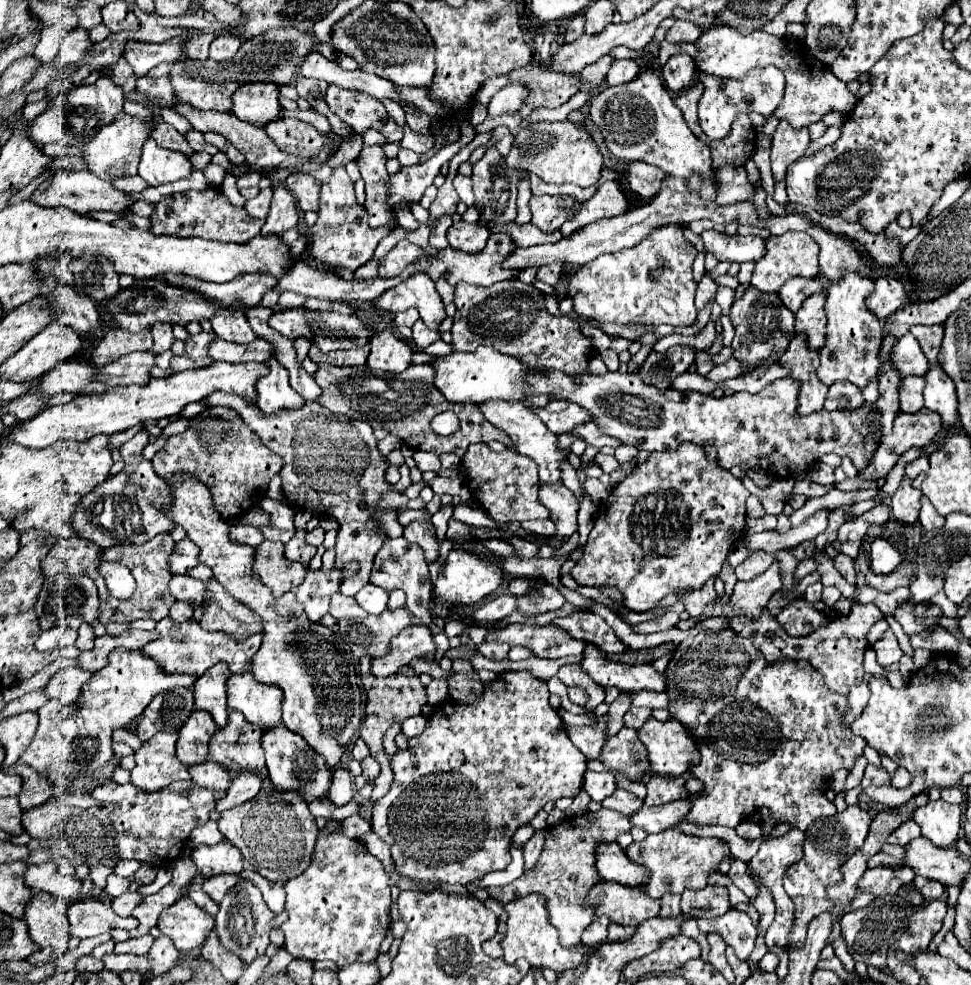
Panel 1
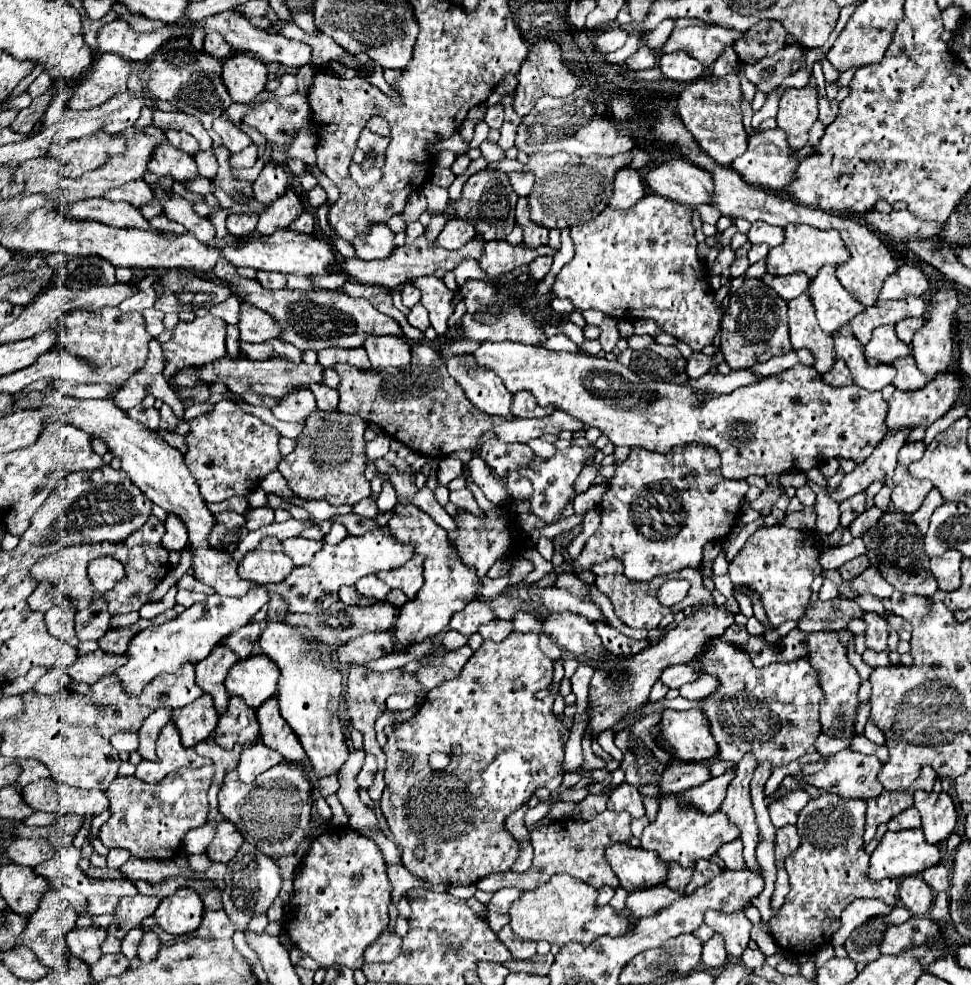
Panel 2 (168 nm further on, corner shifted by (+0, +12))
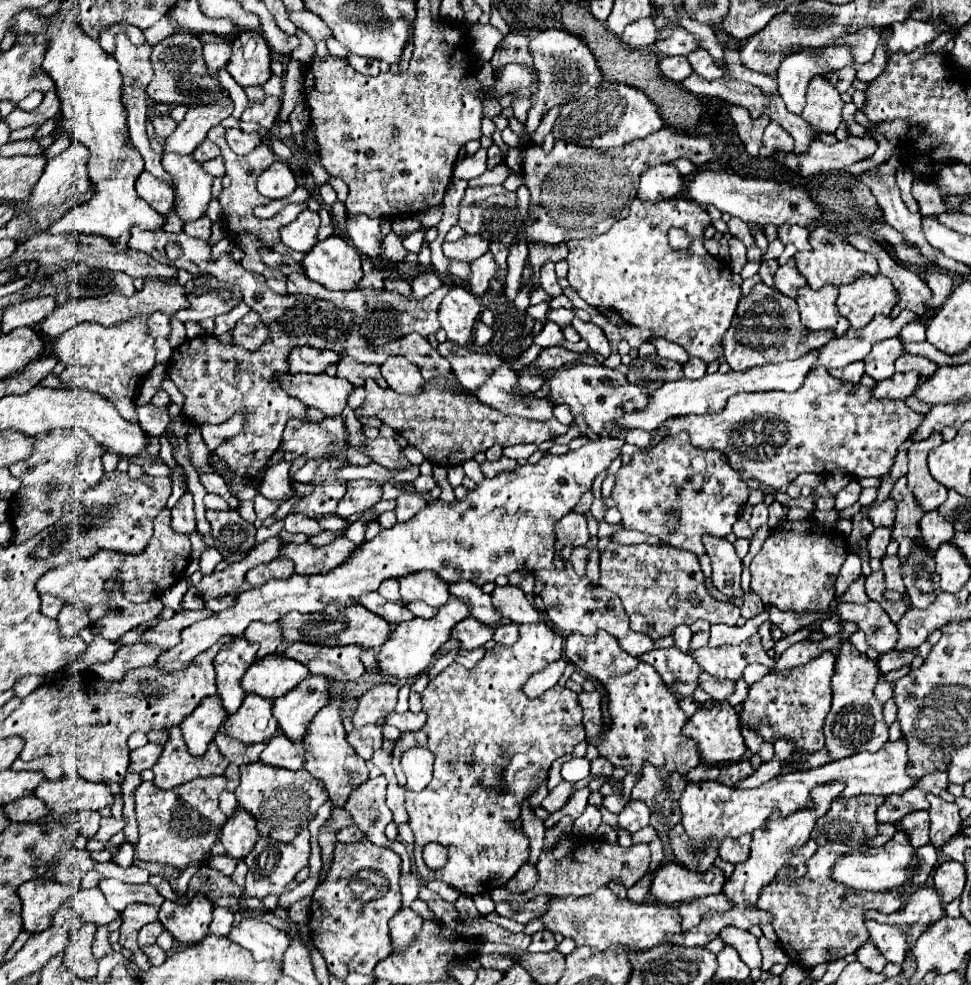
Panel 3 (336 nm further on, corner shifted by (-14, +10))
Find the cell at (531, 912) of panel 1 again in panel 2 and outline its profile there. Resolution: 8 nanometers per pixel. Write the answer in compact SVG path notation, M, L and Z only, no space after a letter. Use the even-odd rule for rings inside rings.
M554 875L548 883L540 885L534 891L524 891L518 901L510 907L510 927L520 939L532 941L548 941L552 945L566 945L570 941L592 943L602 935L626 935L634 927L634 919L616 913L610 905L596 905L596 889L574 879L570 875Z

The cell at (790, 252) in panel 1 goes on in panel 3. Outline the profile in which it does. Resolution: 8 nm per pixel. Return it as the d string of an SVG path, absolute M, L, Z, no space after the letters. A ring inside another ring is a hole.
M818 225L812 233L810 233L810 251L798 251L794 255L796 261L796 269L806 277L808 285L812 289L822 289L824 285L844 285L844 283L852 283L856 277L868 273L868 275L876 275L878 273L878 265L876 259L870 253L858 251L856 247L852 247L846 237L842 233L836 233L834 229L828 229L824 225Z

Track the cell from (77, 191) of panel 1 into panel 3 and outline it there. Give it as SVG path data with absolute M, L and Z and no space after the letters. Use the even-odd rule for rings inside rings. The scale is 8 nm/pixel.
M144 171L138 177L136 193L138 193L140 199L144 199L160 215L166 215L174 207L174 191L172 191L172 187L166 181L162 181L158 177L152 177L148 171Z

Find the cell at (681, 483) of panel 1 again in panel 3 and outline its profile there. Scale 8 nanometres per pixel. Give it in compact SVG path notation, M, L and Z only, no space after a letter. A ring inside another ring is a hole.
M686 433L666 437L656 447L646 451L636 451L632 455L632 461L628 465L622 465L616 473L616 485L612 489L612 499L616 503L616 509L622 513L622 527L624 529L636 529L648 535L658 537L664 545L686 549L698 557L706 553L702 545L702 537L726 537L732 533L732 525L738 521L742 507L748 499L748 485L740 481L738 473L728 465L728 459L724 453L716 453L712 449L696 449L692 447Z

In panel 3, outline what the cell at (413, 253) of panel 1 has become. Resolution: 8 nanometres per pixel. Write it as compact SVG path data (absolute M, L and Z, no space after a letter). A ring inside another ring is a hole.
M366 215L348 217L348 237L354 243L354 247L362 253L362 257L378 261L380 251L384 247L382 221L370 219ZM366 253L372 253L372 255L366 255Z

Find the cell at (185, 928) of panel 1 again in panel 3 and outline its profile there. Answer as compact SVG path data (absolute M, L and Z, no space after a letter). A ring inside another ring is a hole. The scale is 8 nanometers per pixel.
M196 893L190 903L178 905L176 901L164 901L160 907L160 923L180 943L192 945L208 935L214 905L204 893Z

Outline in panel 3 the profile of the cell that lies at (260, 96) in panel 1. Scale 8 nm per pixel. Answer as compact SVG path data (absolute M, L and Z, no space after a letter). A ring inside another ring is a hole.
M256 31L240 33L232 43L232 57L226 71L240 87L260 87L270 77L270 47Z

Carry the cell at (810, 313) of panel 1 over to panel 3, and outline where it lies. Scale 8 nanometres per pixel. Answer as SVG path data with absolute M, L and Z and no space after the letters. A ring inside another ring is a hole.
M880 273L876 277L858 277L848 285L840 285L838 291L840 295L836 299L836 309L842 313L842 317L850 321L854 329L862 329L864 325L868 325L874 315L888 315L890 309L898 303L892 283L888 281L888 277L882 277Z

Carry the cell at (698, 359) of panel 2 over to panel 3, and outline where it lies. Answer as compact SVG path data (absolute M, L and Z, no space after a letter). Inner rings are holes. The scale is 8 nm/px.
M692 357L688 363L684 363L684 375L686 375L688 379L700 379L700 377L706 375L706 367L708 367L708 365L706 365L704 361Z

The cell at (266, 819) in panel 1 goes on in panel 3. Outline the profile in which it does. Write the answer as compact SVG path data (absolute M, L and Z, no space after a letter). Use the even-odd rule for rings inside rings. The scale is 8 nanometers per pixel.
M260 761L248 763L240 767L240 785L234 791L240 809L252 813L258 823L258 833L262 837L272 837L276 841L294 841L300 831L300 825L308 825L308 821L316 815L318 807L328 799L328 791L314 779L306 769L290 771L272 765L264 765Z

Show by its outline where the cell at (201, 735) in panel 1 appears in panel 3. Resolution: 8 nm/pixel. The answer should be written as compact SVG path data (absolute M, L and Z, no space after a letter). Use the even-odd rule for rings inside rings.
M218 695L206 697L182 723L182 735L188 745L188 751L192 755L204 755L208 749L208 743L218 733L220 725L226 721L228 713L222 707L222 701Z

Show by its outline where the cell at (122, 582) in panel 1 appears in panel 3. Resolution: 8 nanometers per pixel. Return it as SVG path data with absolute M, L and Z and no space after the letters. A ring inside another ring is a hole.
M106 581L104 591L108 595L108 613L100 621L96 621L90 629L94 635L100 633L108 641L114 641L132 627L158 617L158 613L162 611L162 601L156 599L142 605L130 603L124 595L120 581Z

